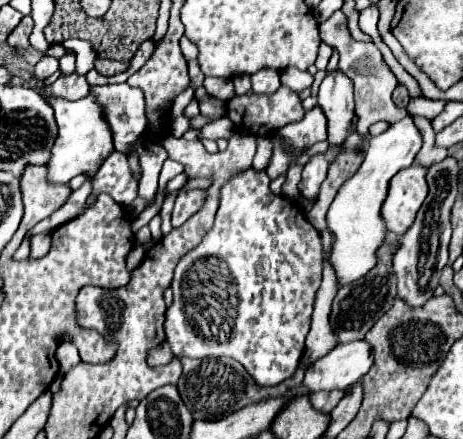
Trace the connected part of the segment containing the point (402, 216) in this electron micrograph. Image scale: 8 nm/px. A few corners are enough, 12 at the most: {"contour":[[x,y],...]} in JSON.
{"contour":[[427,168],[393,176],[381,210],[391,232],[411,228],[429,194]]}

